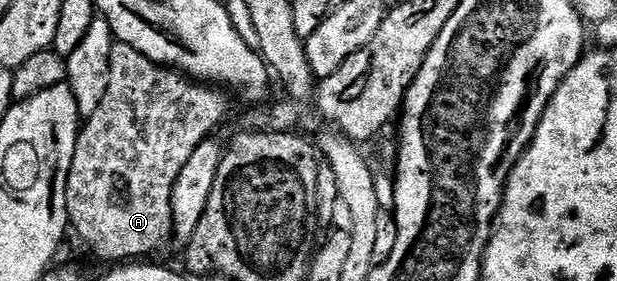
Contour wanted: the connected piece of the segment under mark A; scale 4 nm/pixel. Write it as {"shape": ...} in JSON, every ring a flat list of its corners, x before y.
{"shape":[[113,44,110,51,110,83,106,87,106,95,102,98,102,103,94,115,90,115,83,122,80,134,76,137,76,146,74,147,74,159,70,167,68,176,68,186,66,187,66,207,68,208,68,219,71,232,80,236,80,241,96,257,101,257,108,263,128,263,133,259,148,259,155,249,160,249,167,243,168,237,173,236,172,227,172,192,174,183,186,167,186,159,194,155,194,151,201,143,209,140,212,133,224,121,224,101,207,84,197,83,165,66,157,65,146,55,134,51,134,47,129,45]]}

